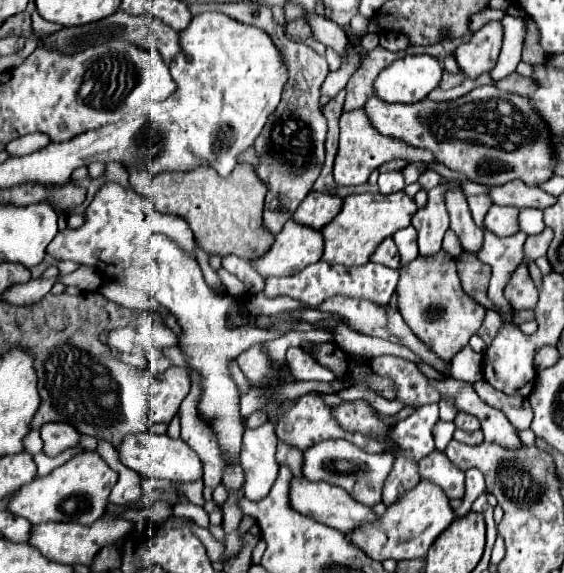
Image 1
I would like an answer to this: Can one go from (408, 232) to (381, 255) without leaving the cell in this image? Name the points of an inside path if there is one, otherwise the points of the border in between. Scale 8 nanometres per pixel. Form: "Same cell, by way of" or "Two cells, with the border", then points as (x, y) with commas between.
Two cells, with the border (393, 236), (393, 239), (395, 240), (395, 245), (397, 246), (400, 255), (400, 268)

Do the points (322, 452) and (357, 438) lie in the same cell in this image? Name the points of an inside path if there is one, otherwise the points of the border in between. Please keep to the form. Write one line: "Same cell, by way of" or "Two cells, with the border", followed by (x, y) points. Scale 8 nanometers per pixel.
Two cells, with the border (304, 452), (314, 444), (326, 441), (328, 438), (341, 438), (354, 443), (363, 451), (371, 454)

